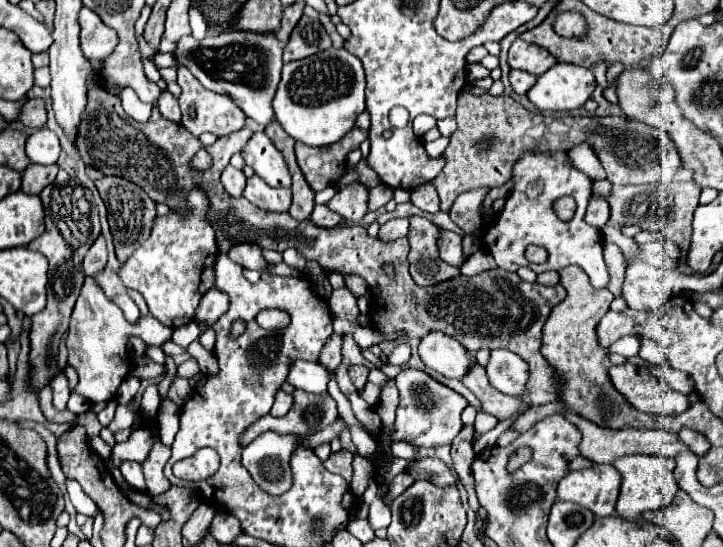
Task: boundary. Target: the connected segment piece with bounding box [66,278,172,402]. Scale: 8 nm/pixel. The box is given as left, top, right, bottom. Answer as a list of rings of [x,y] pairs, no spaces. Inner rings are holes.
[[[86,278],[70,318],[70,330],[66,338],[68,364],[78,372],[80,378],[76,386],[76,392],[80,396],[84,396],[90,402],[106,402],[116,396],[118,386],[130,374],[132,368],[132,358],[126,348],[128,338],[132,336],[138,336],[144,342],[152,342],[154,346],[164,346],[172,338],[172,330],[160,324],[150,314],[140,316],[136,324],[126,322],[122,310],[110,298],[104,296],[104,292],[92,278]]]

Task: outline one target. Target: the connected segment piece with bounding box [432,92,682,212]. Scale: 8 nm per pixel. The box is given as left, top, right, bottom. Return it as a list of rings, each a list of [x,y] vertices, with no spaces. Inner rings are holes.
[[[460,92],[458,98],[458,108],[456,108],[456,122],[458,128],[450,136],[450,144],[444,150],[446,156],[446,166],[438,178],[432,182],[436,184],[438,196],[440,196],[440,210],[450,210],[452,202],[456,200],[458,194],[470,192],[476,188],[498,188],[510,180],[512,172],[512,162],[518,160],[524,152],[544,152],[544,150],[572,150],[580,142],[592,142],[606,174],[608,182],[612,184],[650,184],[650,182],[670,182],[674,174],[680,170],[680,158],[676,152],[674,142],[668,138],[666,132],[660,132],[656,128],[650,128],[642,122],[630,120],[626,116],[608,116],[608,118],[598,118],[598,116],[582,116],[582,118],[546,118],[542,114],[532,114],[522,108],[520,102],[508,98],[508,96],[492,96],[484,92],[482,96],[472,96],[466,92]]]

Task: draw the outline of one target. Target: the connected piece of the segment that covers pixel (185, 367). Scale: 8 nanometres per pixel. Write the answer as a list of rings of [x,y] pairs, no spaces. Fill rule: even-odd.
[[[190,358],[190,360],[186,360],[186,362],[182,362],[182,364],[178,366],[178,376],[180,376],[180,378],[190,380],[190,378],[194,378],[194,376],[198,376],[198,374],[200,374],[200,368],[198,368],[198,364],[196,364],[194,358]]]

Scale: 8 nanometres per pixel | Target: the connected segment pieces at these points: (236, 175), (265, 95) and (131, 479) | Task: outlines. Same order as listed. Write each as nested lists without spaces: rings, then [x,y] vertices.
[[[228,166],[224,172],[222,172],[222,184],[226,188],[226,192],[234,198],[242,198],[244,194],[244,182],[246,182],[246,176],[242,170],[236,170],[232,166]]]
[[[234,30],[218,36],[206,36],[204,40],[186,36],[180,40],[174,54],[178,64],[190,68],[204,88],[230,96],[248,118],[262,126],[268,126],[268,122],[274,120],[272,98],[282,74],[282,46],[274,32]]]
[[[122,462],[122,464],[120,464],[120,472],[122,472],[122,476],[128,480],[128,484],[130,484],[134,490],[140,490],[140,492],[146,490],[146,486],[144,486],[144,472],[142,472],[142,466],[140,466],[140,464]]]

